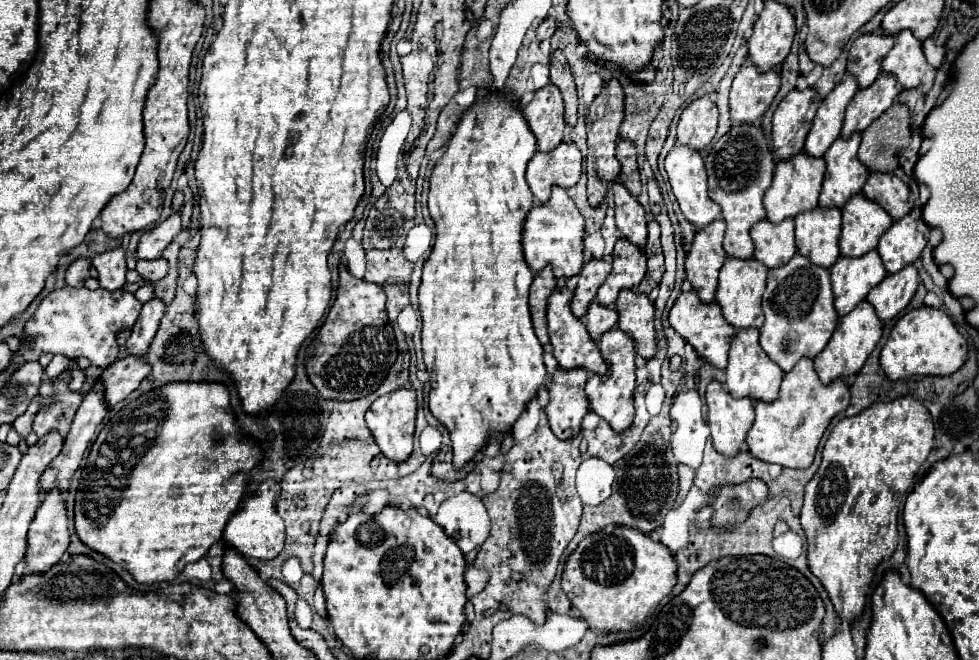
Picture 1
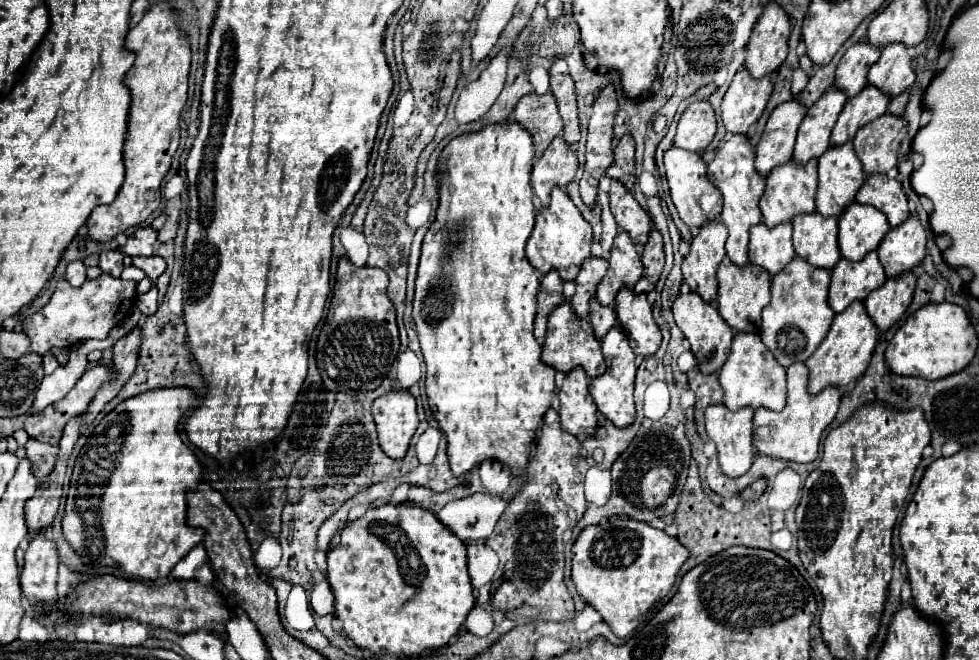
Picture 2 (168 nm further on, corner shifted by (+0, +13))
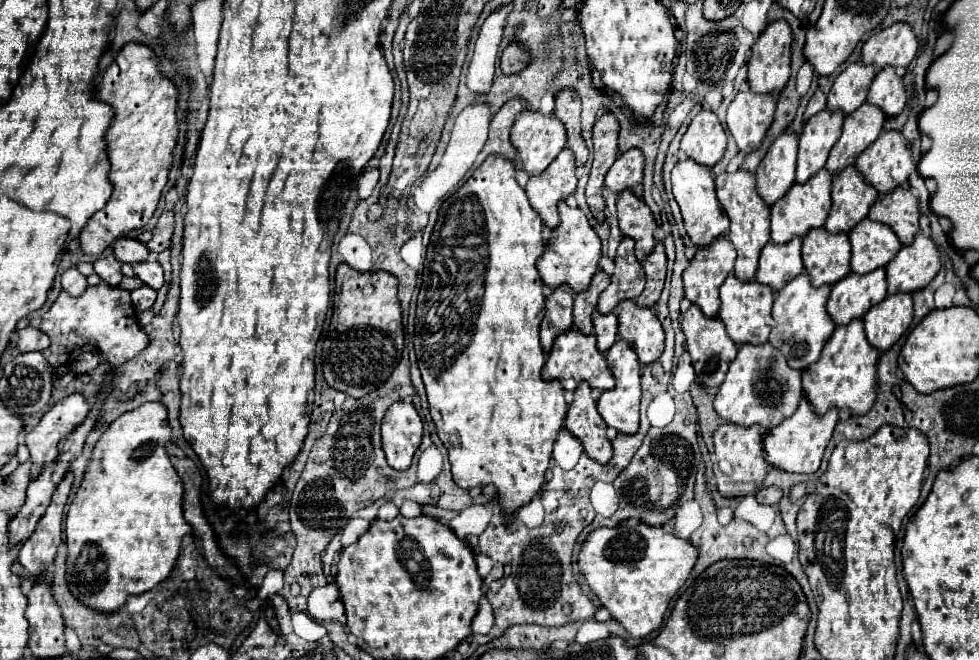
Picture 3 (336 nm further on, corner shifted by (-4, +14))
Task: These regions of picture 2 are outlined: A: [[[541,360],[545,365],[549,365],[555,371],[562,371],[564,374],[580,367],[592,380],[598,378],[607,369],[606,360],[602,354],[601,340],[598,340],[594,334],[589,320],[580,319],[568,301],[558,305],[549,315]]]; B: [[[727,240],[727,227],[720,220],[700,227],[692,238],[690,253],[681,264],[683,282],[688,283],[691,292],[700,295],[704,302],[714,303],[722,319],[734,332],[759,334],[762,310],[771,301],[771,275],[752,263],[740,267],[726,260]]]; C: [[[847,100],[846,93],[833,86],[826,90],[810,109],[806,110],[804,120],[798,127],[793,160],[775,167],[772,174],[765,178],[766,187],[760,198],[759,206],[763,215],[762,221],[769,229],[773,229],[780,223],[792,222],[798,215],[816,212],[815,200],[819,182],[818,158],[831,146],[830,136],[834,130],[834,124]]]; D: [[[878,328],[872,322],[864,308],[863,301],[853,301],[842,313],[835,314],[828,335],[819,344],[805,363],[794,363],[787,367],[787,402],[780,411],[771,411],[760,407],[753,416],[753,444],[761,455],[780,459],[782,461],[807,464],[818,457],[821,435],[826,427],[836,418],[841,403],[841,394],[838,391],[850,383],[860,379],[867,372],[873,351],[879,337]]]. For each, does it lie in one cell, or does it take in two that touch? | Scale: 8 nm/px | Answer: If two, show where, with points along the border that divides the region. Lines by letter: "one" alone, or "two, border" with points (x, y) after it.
A: one
B: two, border (725, 259), (717, 267), (717, 291), (714, 302)
C: two, border (792, 160), (800, 164), (812, 158), (817, 160)
D: two, border (805, 363), (808, 372), (806, 389), (810, 393), (817, 393), (826, 386), (838, 389)

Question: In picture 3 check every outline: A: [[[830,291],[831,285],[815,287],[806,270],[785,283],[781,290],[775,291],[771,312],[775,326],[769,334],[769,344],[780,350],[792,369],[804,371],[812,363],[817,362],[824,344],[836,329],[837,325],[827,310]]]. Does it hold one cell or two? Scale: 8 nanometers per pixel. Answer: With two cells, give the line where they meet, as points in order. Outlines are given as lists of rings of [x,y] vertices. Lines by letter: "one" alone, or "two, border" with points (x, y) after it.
A: one

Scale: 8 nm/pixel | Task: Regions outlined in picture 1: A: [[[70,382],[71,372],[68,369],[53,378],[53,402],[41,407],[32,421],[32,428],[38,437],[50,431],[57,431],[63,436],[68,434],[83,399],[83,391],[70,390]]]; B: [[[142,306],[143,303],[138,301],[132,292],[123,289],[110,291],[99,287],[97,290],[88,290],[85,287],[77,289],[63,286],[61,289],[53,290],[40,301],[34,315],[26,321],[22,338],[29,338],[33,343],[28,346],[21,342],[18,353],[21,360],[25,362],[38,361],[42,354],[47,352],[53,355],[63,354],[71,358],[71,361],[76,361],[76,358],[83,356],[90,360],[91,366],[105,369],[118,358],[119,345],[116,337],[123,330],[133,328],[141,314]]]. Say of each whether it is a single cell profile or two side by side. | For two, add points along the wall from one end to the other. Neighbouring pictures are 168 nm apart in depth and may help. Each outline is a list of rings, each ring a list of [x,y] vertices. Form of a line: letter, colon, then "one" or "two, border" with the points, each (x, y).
A: one
B: one

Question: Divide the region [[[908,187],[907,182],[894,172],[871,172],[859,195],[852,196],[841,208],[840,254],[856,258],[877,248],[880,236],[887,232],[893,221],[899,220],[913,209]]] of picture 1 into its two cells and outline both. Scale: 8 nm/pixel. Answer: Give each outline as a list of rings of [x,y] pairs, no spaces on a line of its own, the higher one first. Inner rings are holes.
[[[871,172],[861,191],[868,199],[885,208],[895,221],[909,214],[914,207],[910,204],[908,187],[907,182],[894,172]]]
[[[864,194],[852,196],[842,209],[840,254],[860,257],[877,248],[880,236],[893,224],[892,216]]]

